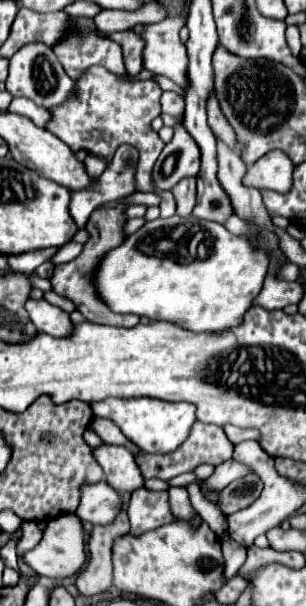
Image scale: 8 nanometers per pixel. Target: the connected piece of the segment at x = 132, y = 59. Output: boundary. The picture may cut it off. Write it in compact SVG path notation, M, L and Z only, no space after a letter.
M98 31L100 37L112 39L122 47L124 53L124 65L130 75L138 75L142 67L142 49L144 49L144 39L136 31L118 31L118 33L102 33Z

